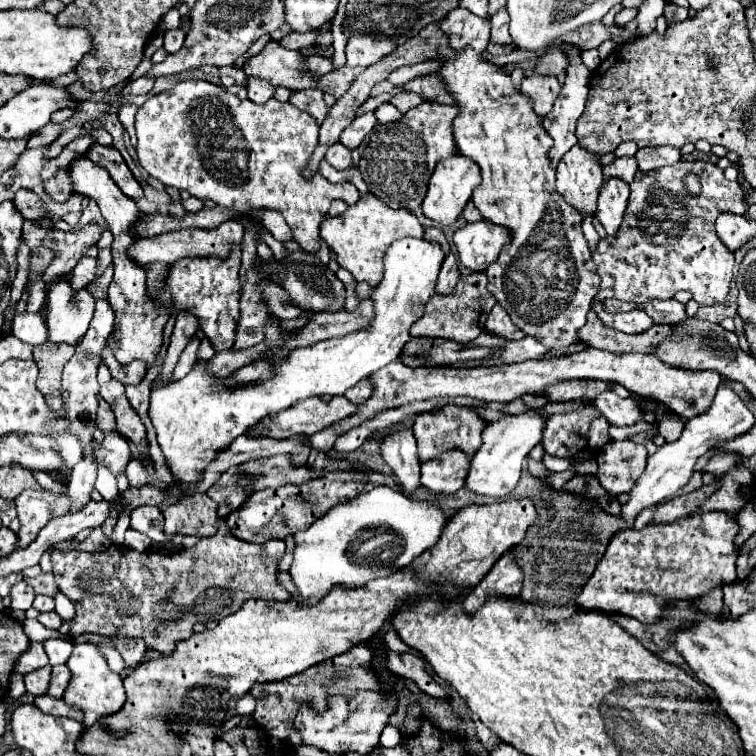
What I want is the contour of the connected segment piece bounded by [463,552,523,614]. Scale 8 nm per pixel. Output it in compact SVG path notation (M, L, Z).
M507 552L499 562L495 562L491 572L469 592L463 604L471 614L485 602L487 594L517 596L521 588L523 588L523 568L515 560L513 552Z

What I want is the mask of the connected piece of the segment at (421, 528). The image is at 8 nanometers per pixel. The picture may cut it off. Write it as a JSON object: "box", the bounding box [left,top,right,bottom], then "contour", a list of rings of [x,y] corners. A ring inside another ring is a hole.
{"box":[289,486,449,604],"contour":[[[377,486],[367,494],[333,506],[313,526],[295,534],[297,562],[293,560],[289,574],[297,588],[297,598],[303,604],[319,602],[335,584],[347,588],[361,586],[411,564],[423,550],[439,542],[447,522],[449,518],[437,502],[429,504],[427,500],[407,496],[391,486]],[[385,550],[391,552],[381,560],[379,554]]]}

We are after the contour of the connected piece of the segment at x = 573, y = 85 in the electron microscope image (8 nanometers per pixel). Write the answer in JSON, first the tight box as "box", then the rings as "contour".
{"box":[543,50,591,164],"contour":[[[577,50],[567,52],[567,56],[571,58],[571,66],[567,70],[567,82],[563,84],[563,90],[551,114],[543,118],[543,126],[547,126],[547,132],[555,140],[555,150],[551,150],[551,160],[555,160],[555,164],[577,142],[575,124],[583,114],[591,76],[589,68],[581,62]]]}

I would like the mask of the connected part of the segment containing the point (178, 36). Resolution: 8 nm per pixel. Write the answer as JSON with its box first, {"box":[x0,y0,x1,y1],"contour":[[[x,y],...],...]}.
{"box":[163,28,185,54],"contour":[[[177,28],[177,30],[167,30],[167,32],[165,32],[165,44],[163,44],[163,48],[171,54],[171,52],[181,50],[183,42],[185,42],[185,32],[183,32],[181,28]]]}

